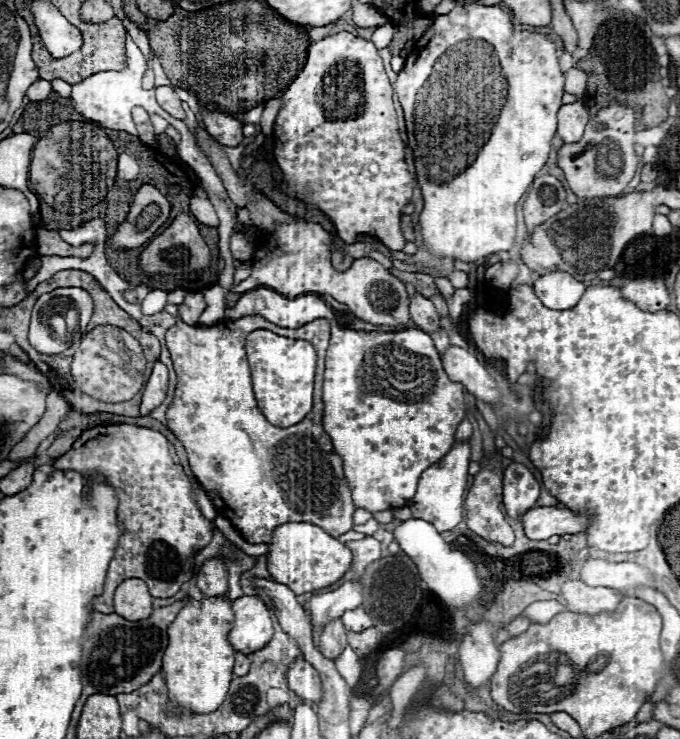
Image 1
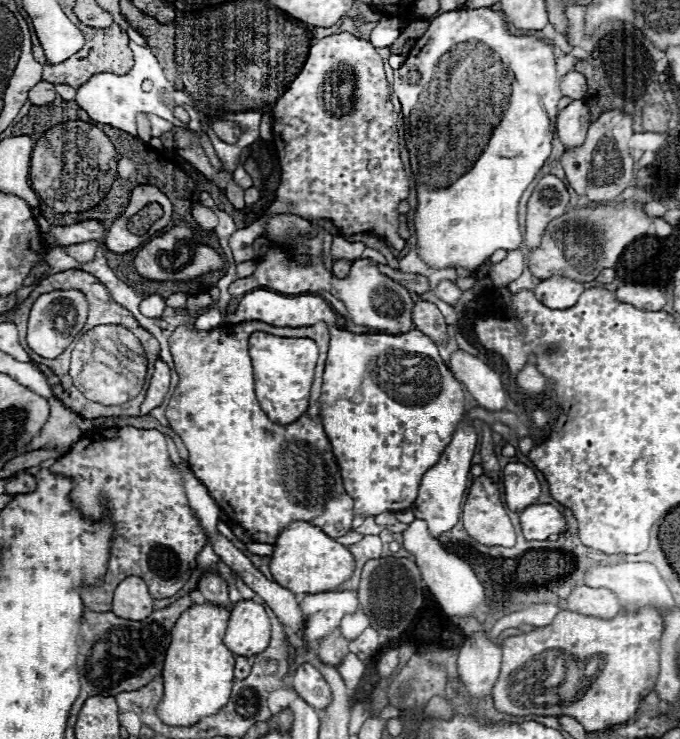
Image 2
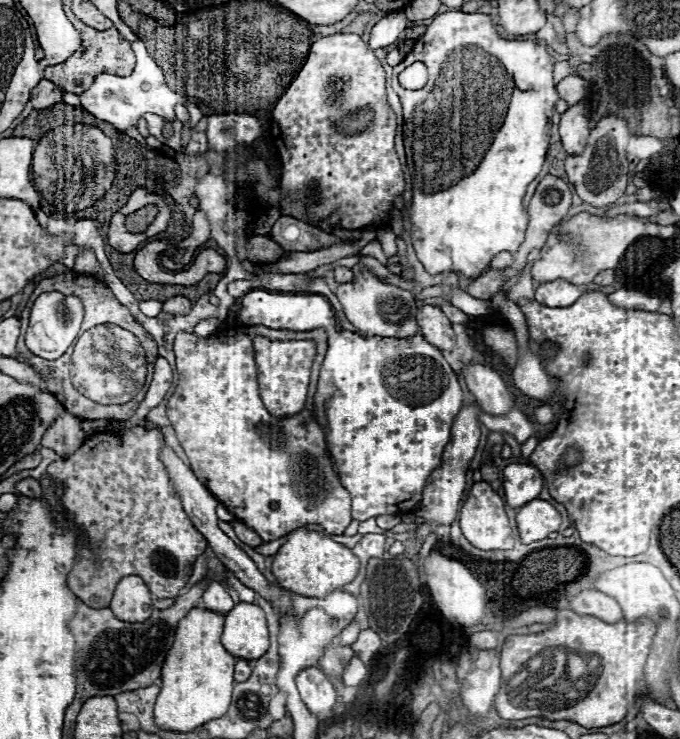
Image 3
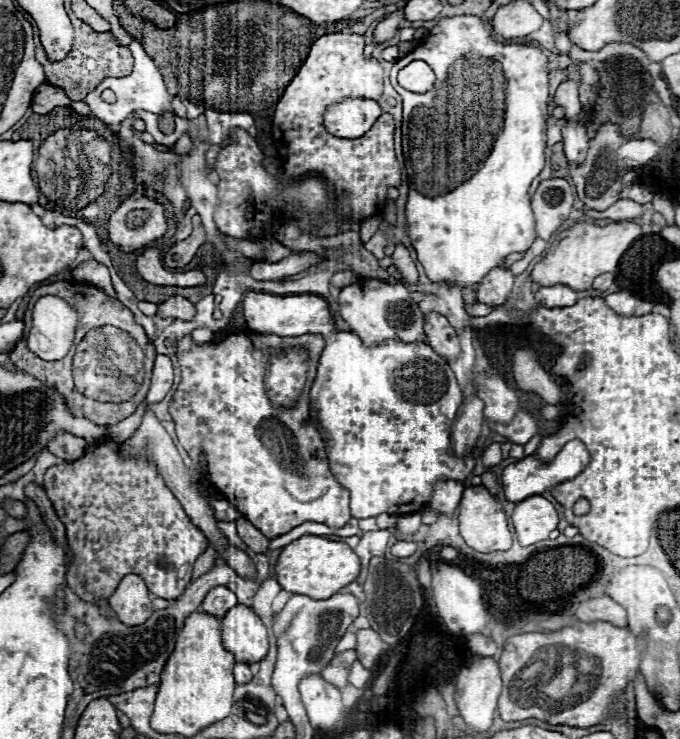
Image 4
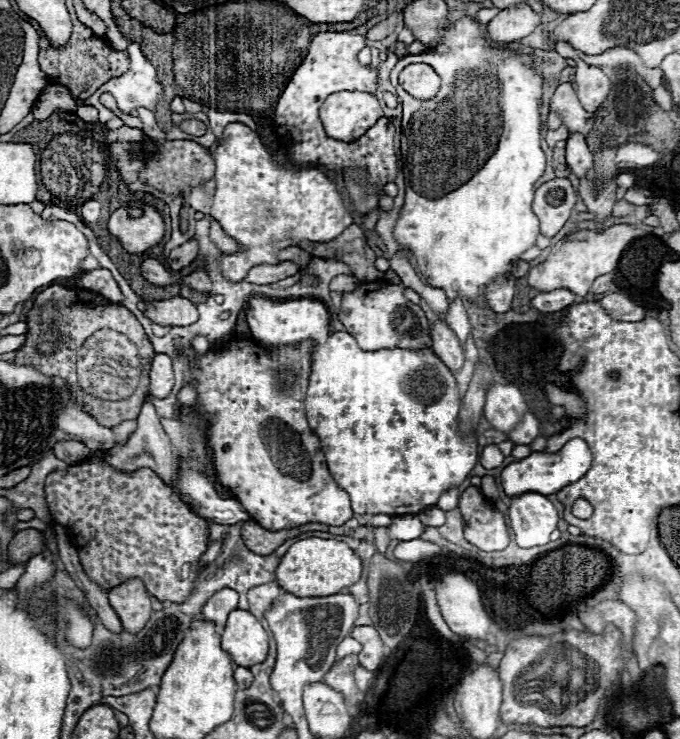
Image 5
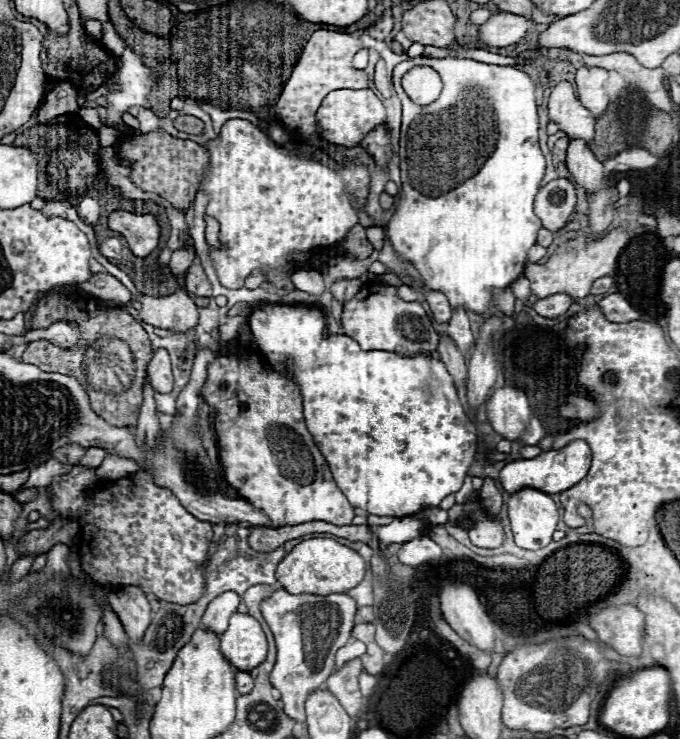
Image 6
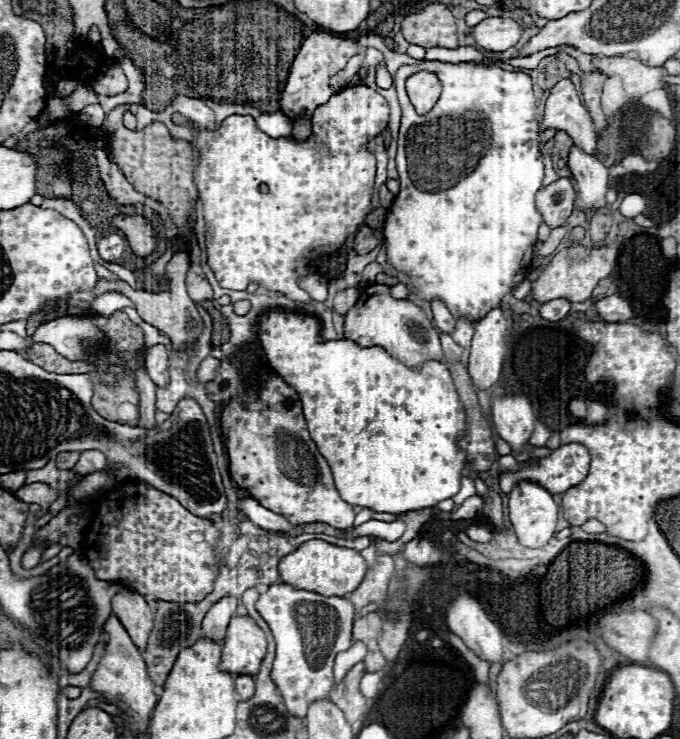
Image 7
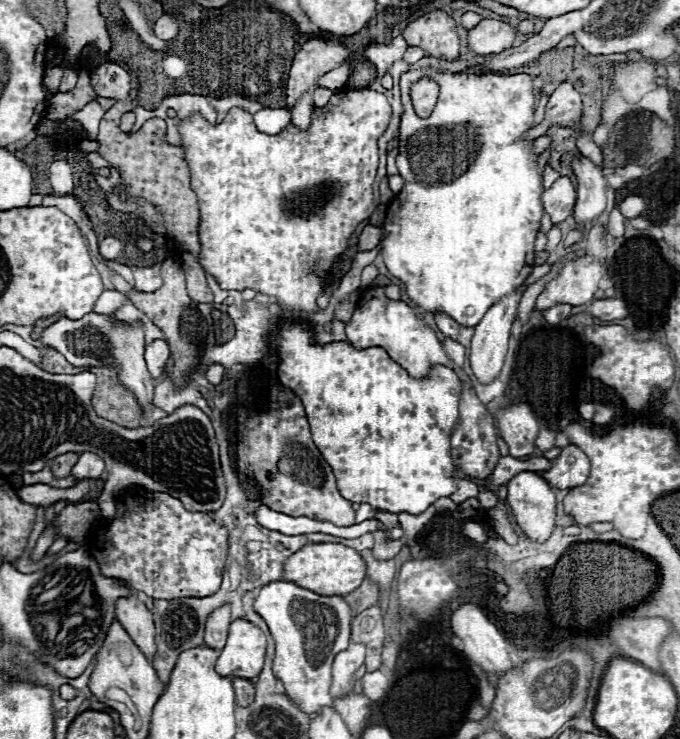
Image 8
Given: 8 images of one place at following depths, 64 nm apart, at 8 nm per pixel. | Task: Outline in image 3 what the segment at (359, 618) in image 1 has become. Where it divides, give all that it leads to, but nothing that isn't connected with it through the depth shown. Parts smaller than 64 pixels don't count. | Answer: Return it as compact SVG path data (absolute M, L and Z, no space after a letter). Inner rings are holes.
M356 622L348 624L348 626L342 630L342 634L340 634L340 644L346 644L346 646L354 644L354 640L358 638L358 634L360 634L360 628L358 628L358 624L356 624Z

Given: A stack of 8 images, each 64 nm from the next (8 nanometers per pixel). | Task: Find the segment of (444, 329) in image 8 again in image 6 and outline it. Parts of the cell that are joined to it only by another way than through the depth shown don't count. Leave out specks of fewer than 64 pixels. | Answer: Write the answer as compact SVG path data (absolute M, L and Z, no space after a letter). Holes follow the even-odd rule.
M422 288L422 292L424 292L424 296L426 296L426 302L430 304L430 310L432 310L432 314L434 314L434 320L436 320L438 324L448 324L450 318L452 318L452 308L450 308L446 296L440 294L440 292L426 290L426 288Z

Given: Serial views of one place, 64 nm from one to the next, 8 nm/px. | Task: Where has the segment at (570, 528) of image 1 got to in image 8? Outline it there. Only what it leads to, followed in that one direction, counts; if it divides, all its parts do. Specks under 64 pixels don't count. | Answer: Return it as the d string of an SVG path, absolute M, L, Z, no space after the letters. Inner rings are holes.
M524 470L508 482L508 506L520 530L534 542L544 542L554 528L556 498L550 484L538 474Z

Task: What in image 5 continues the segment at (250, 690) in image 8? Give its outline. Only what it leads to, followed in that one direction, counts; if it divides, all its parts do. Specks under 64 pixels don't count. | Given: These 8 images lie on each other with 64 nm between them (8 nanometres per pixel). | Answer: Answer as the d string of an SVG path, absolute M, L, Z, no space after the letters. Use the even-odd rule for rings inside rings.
M238 666L238 668L234 670L234 678L236 678L236 684L238 684L240 690L242 690L242 688L248 688L248 686L252 684L252 680L254 680L252 672L250 672L248 668L242 668L242 666Z

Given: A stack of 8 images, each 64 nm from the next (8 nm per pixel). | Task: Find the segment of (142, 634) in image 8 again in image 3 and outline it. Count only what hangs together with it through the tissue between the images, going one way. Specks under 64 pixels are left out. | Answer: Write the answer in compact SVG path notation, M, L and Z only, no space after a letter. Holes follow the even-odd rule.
M126 576L116 586L110 610L126 622L144 622L154 612L152 596L140 576Z

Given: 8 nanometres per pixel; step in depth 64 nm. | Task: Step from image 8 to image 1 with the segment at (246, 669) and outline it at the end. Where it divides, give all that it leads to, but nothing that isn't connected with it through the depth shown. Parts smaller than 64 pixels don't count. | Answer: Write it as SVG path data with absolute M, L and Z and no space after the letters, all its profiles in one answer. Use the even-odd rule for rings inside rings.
M242 596L232 602L234 622L228 640L236 652L254 654L272 638L272 620L258 596Z

